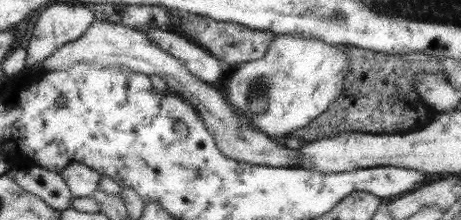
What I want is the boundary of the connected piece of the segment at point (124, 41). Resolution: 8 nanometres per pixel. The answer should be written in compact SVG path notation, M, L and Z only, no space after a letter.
M95 20L79 39L62 45L53 51L47 59L41 60L41 63L32 67L27 67L25 71L29 71L29 75L47 74L51 71L67 69L76 63L93 63L102 67L115 67L147 76L158 75L165 81L172 94L185 98L198 111L198 114L205 120L206 129L213 134L218 149L227 158L233 158L235 161L249 165L298 167L299 157L301 157L299 151L285 147L281 141L274 140L266 133L253 129L248 122L245 123L217 89L213 89L211 85L205 84L197 77L193 77L187 67L178 59L153 45L149 36L142 30Z

